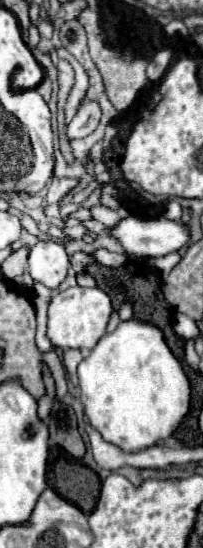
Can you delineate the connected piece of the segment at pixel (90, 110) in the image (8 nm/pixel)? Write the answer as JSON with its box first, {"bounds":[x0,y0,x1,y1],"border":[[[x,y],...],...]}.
{"bounds":[67,101,101,139],"border":[[[83,101],[77,109],[73,121],[67,125],[67,137],[69,139],[81,139],[95,131],[101,119],[101,107],[97,101]]]}

